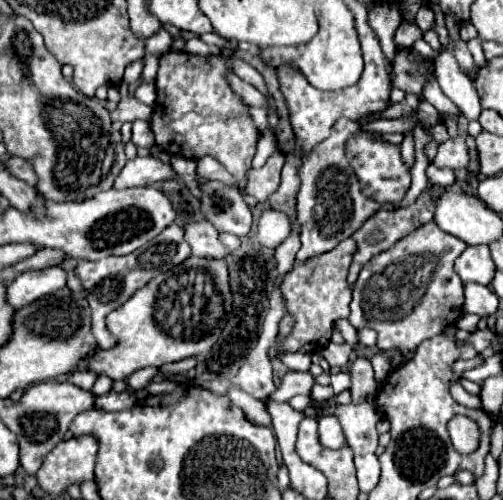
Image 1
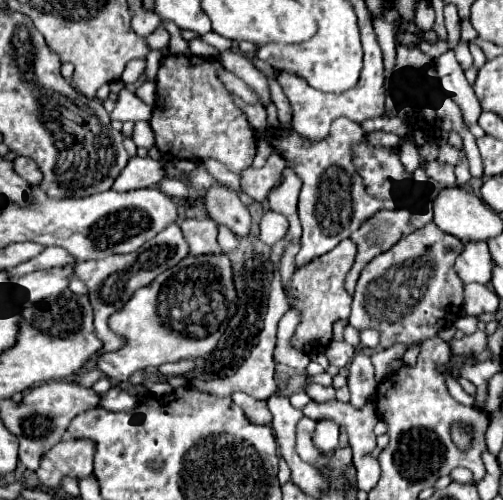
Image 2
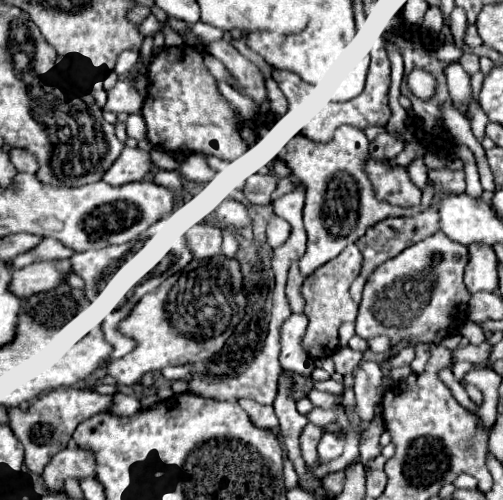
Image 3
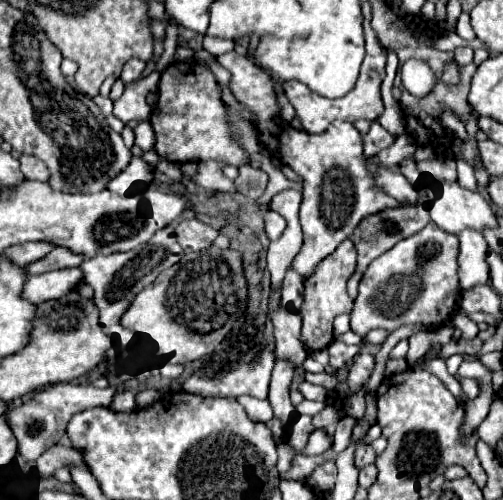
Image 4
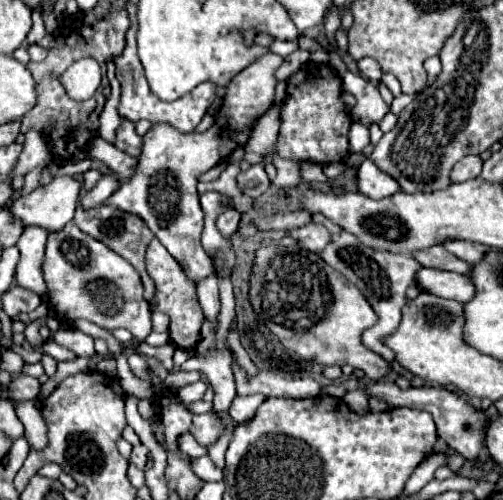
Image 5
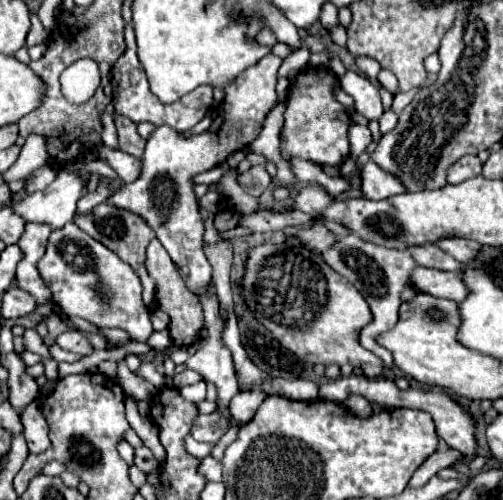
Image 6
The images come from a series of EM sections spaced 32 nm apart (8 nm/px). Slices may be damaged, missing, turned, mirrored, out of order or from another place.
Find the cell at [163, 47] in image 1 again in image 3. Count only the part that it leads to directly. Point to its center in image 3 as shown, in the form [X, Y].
[150, 27]

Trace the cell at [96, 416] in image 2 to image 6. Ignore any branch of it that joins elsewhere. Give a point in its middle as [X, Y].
[296, 459]

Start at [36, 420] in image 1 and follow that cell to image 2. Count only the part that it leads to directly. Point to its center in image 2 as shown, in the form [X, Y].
[40, 422]

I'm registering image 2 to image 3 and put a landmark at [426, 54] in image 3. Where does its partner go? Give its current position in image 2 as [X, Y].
[419, 47]

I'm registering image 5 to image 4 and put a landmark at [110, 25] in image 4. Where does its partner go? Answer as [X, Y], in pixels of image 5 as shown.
[392, 25]

